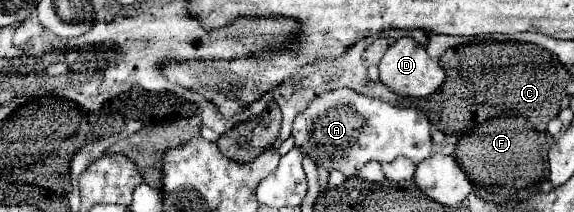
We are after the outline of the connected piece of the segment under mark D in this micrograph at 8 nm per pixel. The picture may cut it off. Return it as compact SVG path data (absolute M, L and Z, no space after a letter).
M409 36L399 38L395 44L387 48L385 56L379 62L379 74L381 74L381 82L389 86L393 92L401 96L415 96L415 98L433 94L445 80L445 70L439 66L437 58L431 58L425 52L425 48Z

